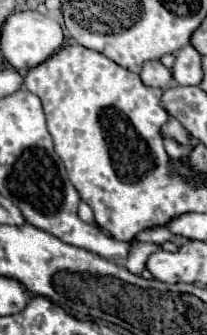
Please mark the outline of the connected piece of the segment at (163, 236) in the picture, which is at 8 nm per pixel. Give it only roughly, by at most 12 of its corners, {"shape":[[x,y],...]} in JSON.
{"shape":[[169,228],[143,230],[135,242],[173,242],[183,246],[189,238],[173,234]]}

